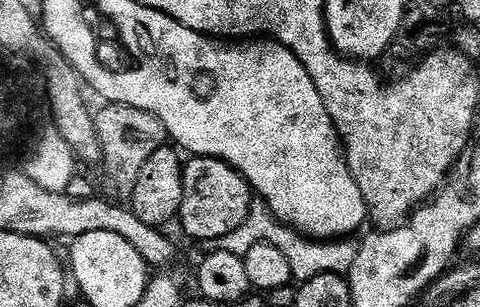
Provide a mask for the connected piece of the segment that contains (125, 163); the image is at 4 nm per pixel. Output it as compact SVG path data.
M128 105L102 106L103 110L95 113L95 126L97 127L97 139L101 143L101 166L107 172L107 177L123 191L129 191L135 186L137 175L141 175L141 167L145 167L149 155L157 151L161 144L161 129L159 120L151 116L151 113L141 111L137 107Z

